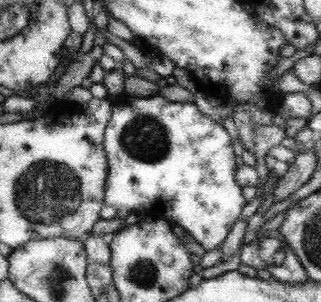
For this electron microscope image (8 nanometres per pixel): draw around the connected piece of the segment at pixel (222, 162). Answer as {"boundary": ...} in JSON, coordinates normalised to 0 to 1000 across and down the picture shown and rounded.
{"boundary":[[[489,308],[455,325],[383,315],[349,351],[349,384],[324,430],[321,480],[336,546],[324,675],[355,682],[364,695],[396,689],[405,702],[433,702],[442,692],[452,715],[508,712],[523,735],[545,735],[567,748],[642,831],[679,821],[704,795],[717,758],[748,722],[754,689],[769,675],[754,642],[754,619],[735,603],[735,510],[726,507],[717,444],[685,407],[642,387],[604,338],[536,338]]]}

